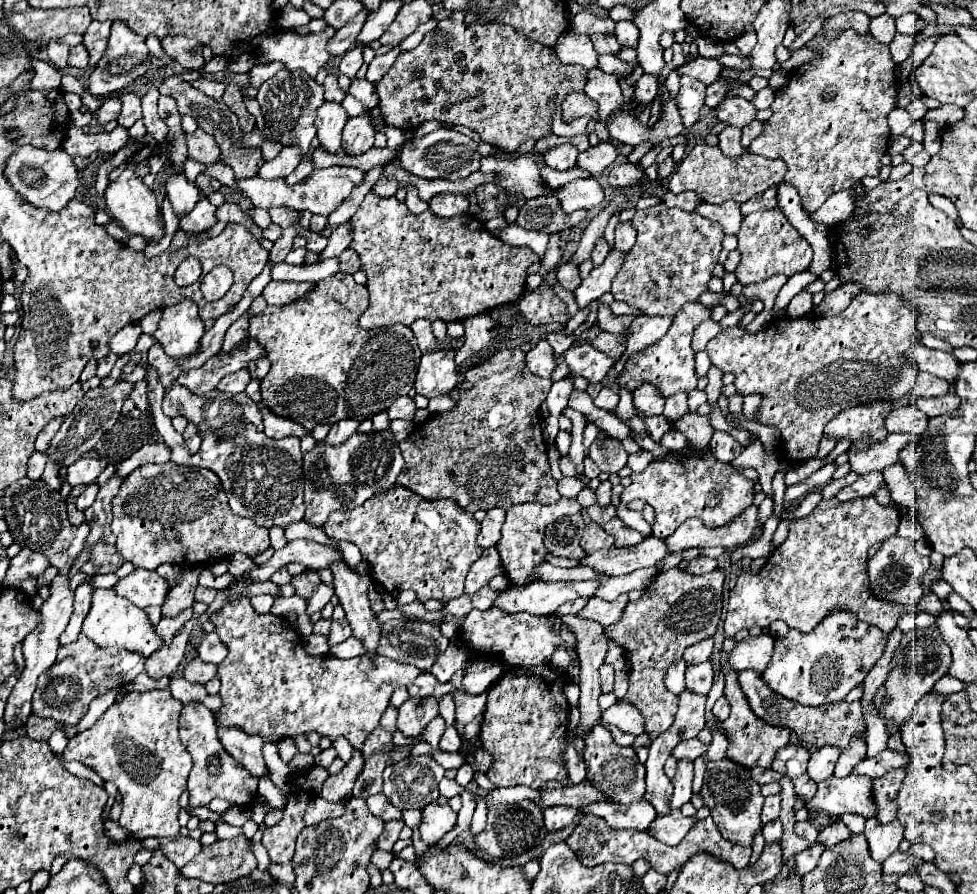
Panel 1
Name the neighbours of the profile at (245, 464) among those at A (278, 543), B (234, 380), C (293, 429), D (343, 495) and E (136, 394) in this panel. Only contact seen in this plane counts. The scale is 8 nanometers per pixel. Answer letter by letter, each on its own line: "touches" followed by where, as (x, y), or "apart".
A: touches (276, 525)
B: apart
C: touches (280, 438)
D: touches (303, 486)
E: touches (147, 395)

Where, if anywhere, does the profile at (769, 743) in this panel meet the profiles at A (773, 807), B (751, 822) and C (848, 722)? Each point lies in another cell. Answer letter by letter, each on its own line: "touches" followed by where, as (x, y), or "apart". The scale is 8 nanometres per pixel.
A: apart
B: touches (738, 763)
C: touches (754, 711)

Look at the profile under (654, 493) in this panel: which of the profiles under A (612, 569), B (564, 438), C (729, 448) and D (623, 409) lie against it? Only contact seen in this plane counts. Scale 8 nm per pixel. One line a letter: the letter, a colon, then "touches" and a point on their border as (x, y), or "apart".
A: touches (658, 536)
B: apart
C: touches (720, 460)
D: apart

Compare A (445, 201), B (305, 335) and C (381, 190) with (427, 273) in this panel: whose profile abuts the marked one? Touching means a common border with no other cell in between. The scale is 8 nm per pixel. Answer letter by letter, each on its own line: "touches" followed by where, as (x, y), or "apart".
A: touches (446, 217)
B: touches (375, 327)
C: touches (381, 196)

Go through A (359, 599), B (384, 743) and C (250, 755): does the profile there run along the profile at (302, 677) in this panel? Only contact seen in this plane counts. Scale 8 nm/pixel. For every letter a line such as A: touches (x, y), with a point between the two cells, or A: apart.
A: touches (370, 657)
B: touches (368, 735)
C: touches (242, 730)

